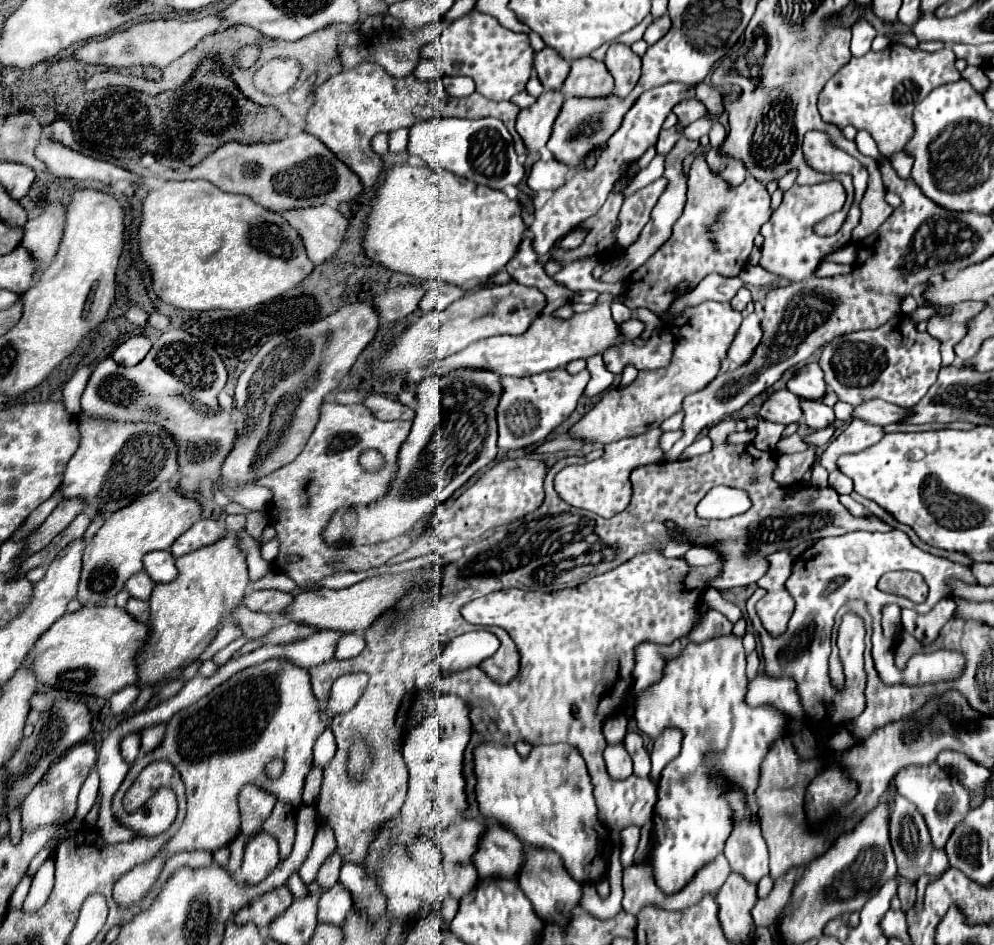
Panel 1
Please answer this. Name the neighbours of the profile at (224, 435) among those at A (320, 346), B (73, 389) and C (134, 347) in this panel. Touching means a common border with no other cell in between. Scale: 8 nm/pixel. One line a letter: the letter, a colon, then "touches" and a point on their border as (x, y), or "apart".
A: touches (229, 449)
B: touches (83, 390)
C: touches (134, 364)

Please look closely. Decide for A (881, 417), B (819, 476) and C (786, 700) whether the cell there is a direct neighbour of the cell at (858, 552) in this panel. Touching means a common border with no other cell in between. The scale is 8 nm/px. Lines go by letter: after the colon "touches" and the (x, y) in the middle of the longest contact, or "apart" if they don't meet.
A: apart
B: apart
C: touches (793, 680)

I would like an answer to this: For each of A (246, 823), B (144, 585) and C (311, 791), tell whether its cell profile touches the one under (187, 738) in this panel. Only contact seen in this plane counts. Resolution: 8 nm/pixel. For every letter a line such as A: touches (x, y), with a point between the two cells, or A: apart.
A: touches (238, 799)
B: apart
C: touches (303, 784)

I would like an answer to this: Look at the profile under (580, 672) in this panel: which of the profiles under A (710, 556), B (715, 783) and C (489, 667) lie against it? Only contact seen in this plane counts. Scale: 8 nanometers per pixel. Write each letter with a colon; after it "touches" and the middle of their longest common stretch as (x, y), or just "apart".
A: touches (699, 565)
B: touches (656, 801)
C: touches (518, 653)

